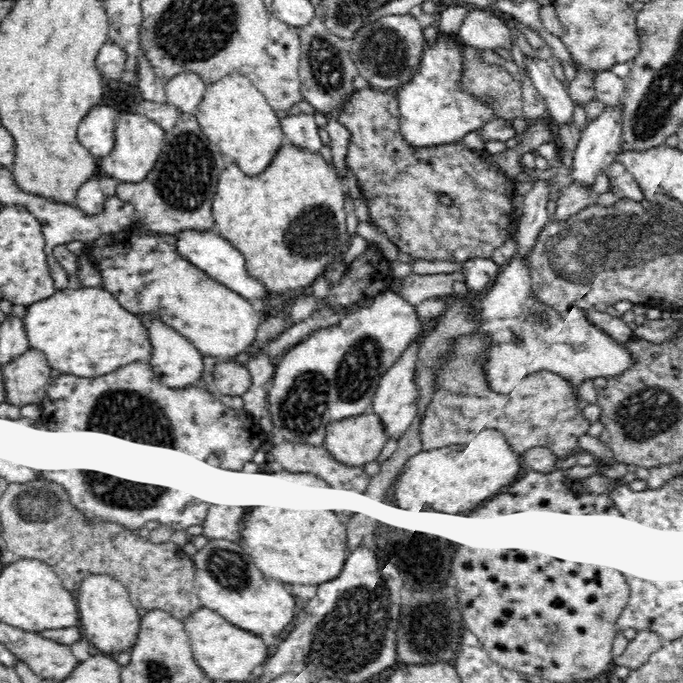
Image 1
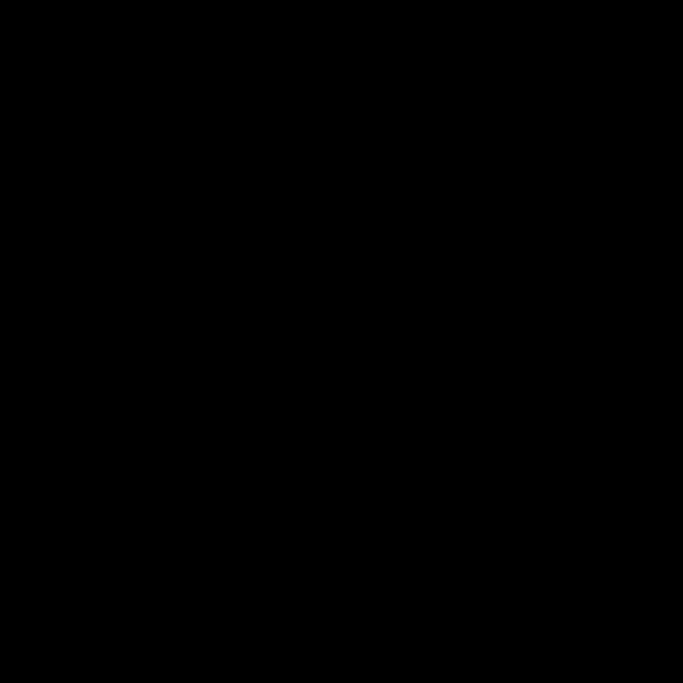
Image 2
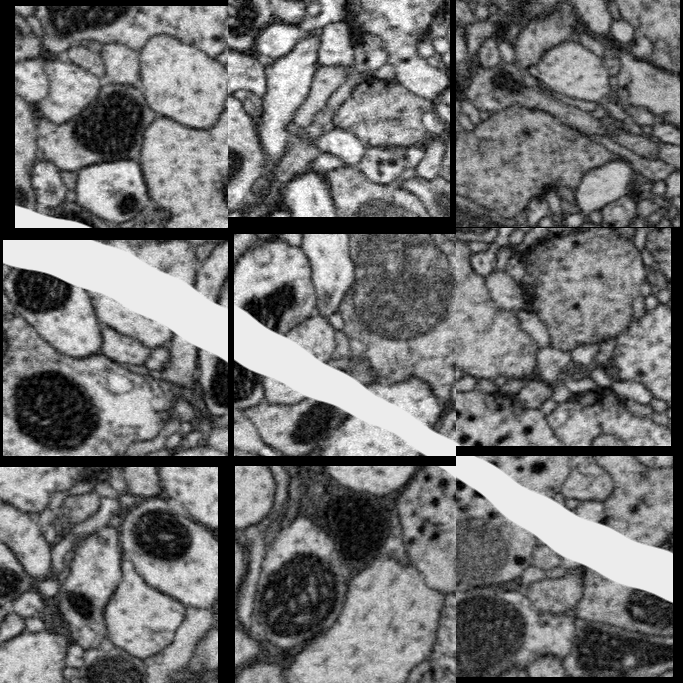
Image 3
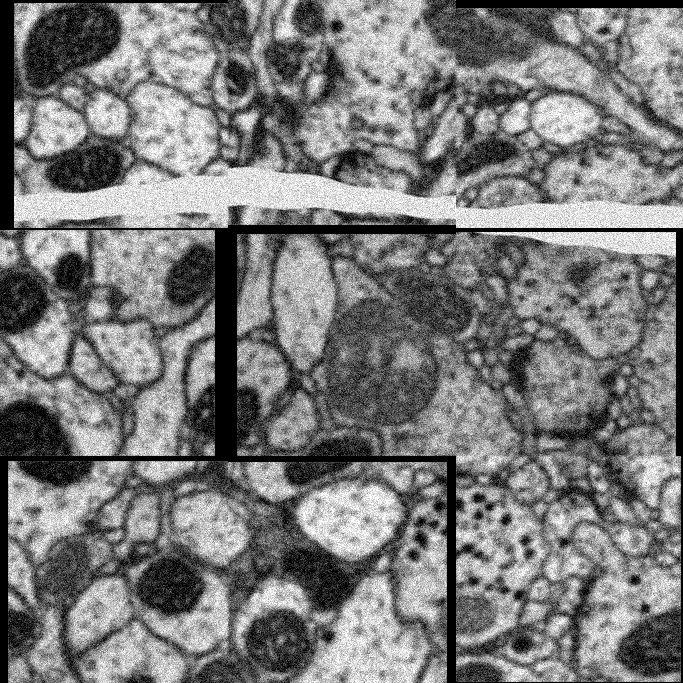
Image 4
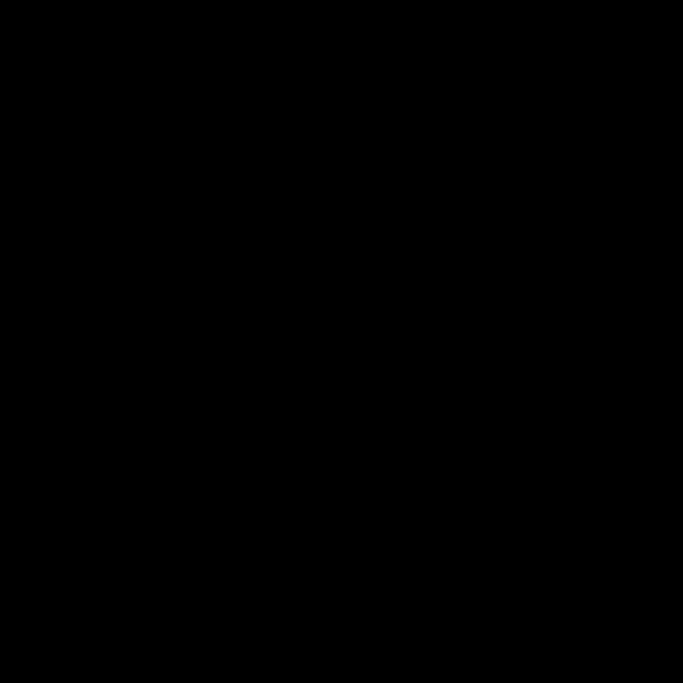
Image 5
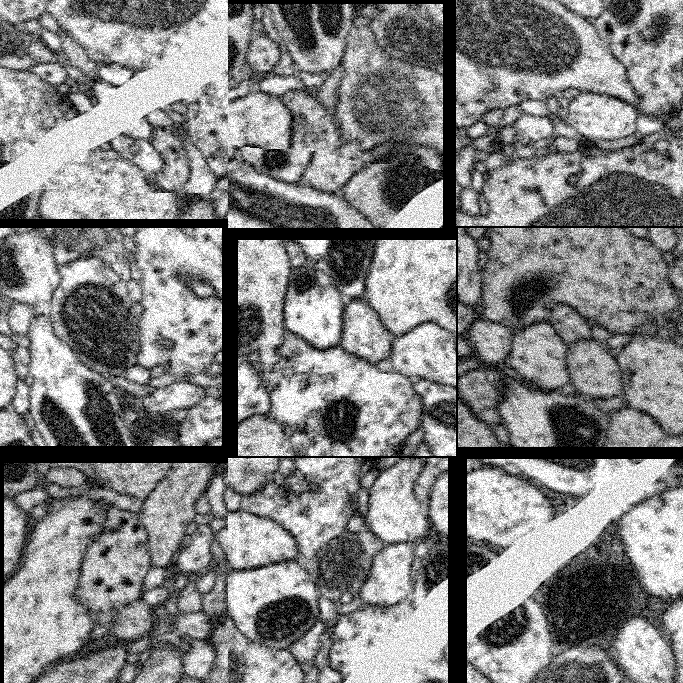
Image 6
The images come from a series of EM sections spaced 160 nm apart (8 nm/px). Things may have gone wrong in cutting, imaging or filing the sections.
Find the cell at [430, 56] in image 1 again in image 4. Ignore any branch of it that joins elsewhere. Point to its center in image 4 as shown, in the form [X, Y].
[151, 450]

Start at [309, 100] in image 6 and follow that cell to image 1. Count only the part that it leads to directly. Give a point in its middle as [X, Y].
[357, 442]

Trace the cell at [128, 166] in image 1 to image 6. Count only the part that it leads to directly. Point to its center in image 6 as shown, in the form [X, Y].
[538, 355]

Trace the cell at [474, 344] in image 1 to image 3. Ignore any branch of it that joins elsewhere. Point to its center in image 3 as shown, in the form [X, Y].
[416, 306]

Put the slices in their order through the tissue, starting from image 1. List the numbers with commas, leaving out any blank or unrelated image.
1, 3, 4, 6

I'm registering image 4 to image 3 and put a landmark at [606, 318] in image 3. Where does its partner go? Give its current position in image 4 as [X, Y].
[587, 422]

